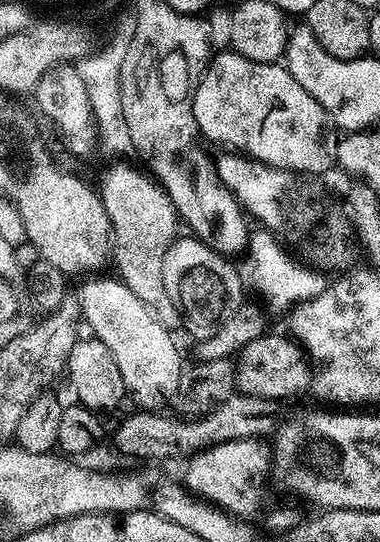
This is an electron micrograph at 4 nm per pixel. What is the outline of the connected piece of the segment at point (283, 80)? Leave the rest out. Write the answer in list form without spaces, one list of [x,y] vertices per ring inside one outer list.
[[[226,48],[226,51],[223,54],[215,53],[213,57],[211,57],[207,67],[202,72],[201,78],[198,79],[198,85],[194,87],[194,119],[196,120],[196,124],[198,125],[198,134],[201,137],[211,138],[214,142],[219,142],[220,145],[226,146],[222,148],[229,148],[234,152],[245,152],[249,157],[253,158],[255,162],[264,162],[268,166],[275,166],[278,170],[293,170],[295,172],[301,172],[307,176],[322,176],[322,173],[325,172],[326,169],[331,165],[332,167],[336,162],[336,151],[338,149],[339,139],[337,137],[334,138],[334,134],[336,135],[335,127],[332,125],[332,119],[329,114],[326,113],[324,107],[322,107],[316,99],[313,98],[312,95],[309,95],[308,92],[304,92],[304,88],[300,86],[290,75],[285,65],[279,64],[278,62],[257,62],[256,60],[248,60],[242,54],[235,52],[233,49]]]

